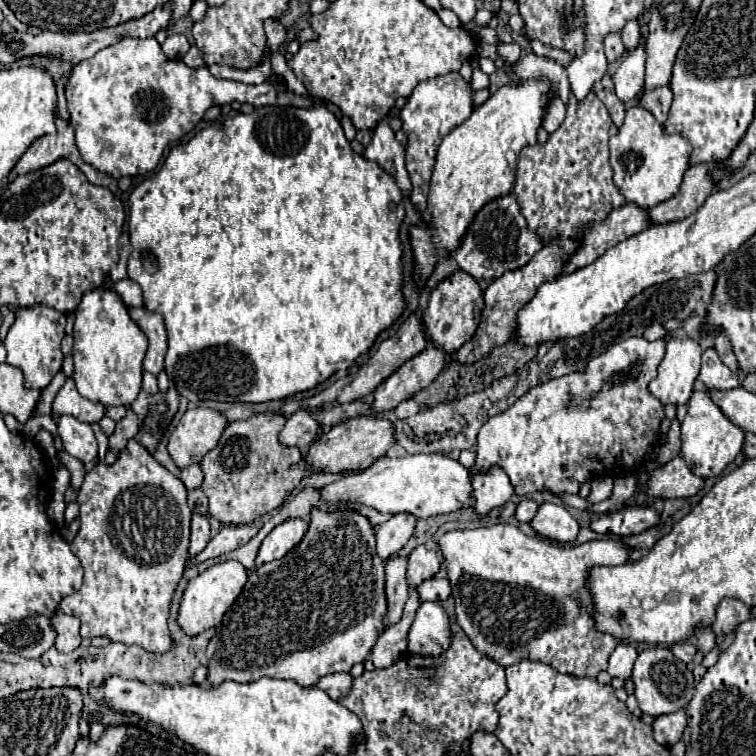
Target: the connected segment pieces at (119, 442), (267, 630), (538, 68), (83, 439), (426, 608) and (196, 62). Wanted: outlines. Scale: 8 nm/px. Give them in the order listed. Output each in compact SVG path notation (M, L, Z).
M128 407L126 417L116 423L114 433L110 435L110 451L114 451L114 453L118 455L118 453L126 447L126 443L128 443L130 439L134 439L136 435L138 435L138 417L136 417L134 411L130 411L130 407Z
M312 511L312 521L308 527L308 533L304 535L304 539L300 541L300 545L296 545L286 557L272 561L272 563L264 563L262 567L258 567L250 579L246 581L242 593L238 595L238 599L234 601L232 609L226 611L222 625L218 627L216 635L212 637L212 641L208 643L206 649L206 657L210 661L208 665L208 681L212 685L220 685L226 679L234 679L236 683L250 683L250 681L258 681L262 677L272 677L272 679L292 679L302 687L312 687L318 683L320 677L330 675L330 673L348 673L352 669L354 663L362 663L372 647L376 645L378 637L382 635L382 631L378 631L378 627L382 627L382 611L386 611L386 573L384 573L384 563L376 553L376 539L374 539L374 529L368 523L366 517L354 513L354 511L334 511L334 513L326 513L326 511Z
M530 53L530 55L522 57L518 63L514 63L512 71L518 75L518 79L538 79L542 75L544 79L554 81L560 99L568 105L568 91L570 91L568 75L566 75L566 69L560 67L558 63L554 63L546 57L538 57L538 55Z
M62 415L58 419L58 435L62 439L66 453L80 459L82 463L96 461L98 445L96 445L92 427L88 423L82 423L72 415Z
M422 603L408 635L408 651L414 655L440 655L450 647L452 627L440 603Z
M196 45L190 47L190 51L186 53L186 57L184 57L182 61L184 61L188 67L192 67L192 69L198 69L198 67L204 65L204 61L202 61L202 53L200 53L200 49L198 49Z

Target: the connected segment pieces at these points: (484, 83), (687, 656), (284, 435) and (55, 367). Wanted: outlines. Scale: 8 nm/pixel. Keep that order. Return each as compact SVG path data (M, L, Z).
M474 57L474 59L470 59L470 65L472 65L472 87L474 89L484 89L484 87L488 87L488 75L486 73L482 73L482 69L480 69L480 63L478 63L478 59L480 57Z
M676 643L676 645L670 647L670 651L672 651L678 659L682 659L684 663L690 663L692 657L694 657L694 653L696 653L696 649L694 649L692 643Z
M298 411L286 419L286 425L282 427L278 441L288 447L298 447L306 451L306 447L316 439L318 423L312 419L308 411Z
M34 305L34 307L16 309L16 319L4 339L4 345L8 351L6 363L24 371L26 387L44 389L48 387L52 377L60 371L62 357L64 357L60 351L60 341L64 339L64 325L66 325L64 313L58 313L52 307Z

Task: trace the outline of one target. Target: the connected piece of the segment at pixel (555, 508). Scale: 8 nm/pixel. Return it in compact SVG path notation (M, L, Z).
M542 503L530 525L538 535L558 543L572 543L580 529L568 509L556 503Z

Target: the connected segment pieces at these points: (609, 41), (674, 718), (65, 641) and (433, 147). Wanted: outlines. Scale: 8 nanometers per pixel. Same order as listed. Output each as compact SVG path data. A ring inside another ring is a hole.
M610 33L604 39L604 47L606 47L606 59L610 63L614 63L616 59L620 59L624 55L624 43L622 43L622 35L620 33Z
M680 709L676 713L670 713L670 715L662 715L662 717L656 717L652 729L654 729L654 739L664 745L664 747L672 747L676 745L680 739L682 739L682 733L686 729L686 711Z
M56 609L56 613L50 617L50 623L56 631L56 643L54 647L62 653L70 653L76 647L80 647L82 637L80 637L80 621L72 615L62 613L60 609Z
M452 71L450 75L442 75L438 79L428 79L426 83L418 83L418 87L412 91L406 105L400 111L402 129L408 135L406 169L412 181L410 201L420 213L426 211L428 187L430 187L430 177L434 171L434 157L438 151L438 141L442 141L444 135L448 135L456 125L460 125L462 121L470 117L470 113L474 111L472 95L474 95L474 89L470 87L470 83L464 81L460 73Z

